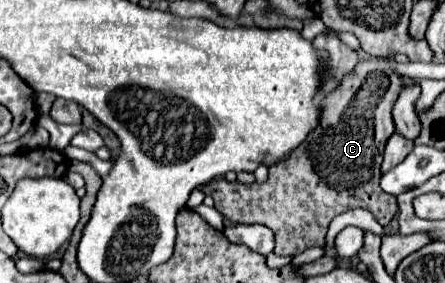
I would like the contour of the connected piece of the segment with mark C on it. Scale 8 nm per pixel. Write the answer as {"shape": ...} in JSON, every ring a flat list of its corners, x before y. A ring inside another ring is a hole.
{"shape":[[385,58,359,62,341,82,339,90,323,98,317,126,289,158,271,164,265,182,245,186,237,180,227,182,225,178,217,178,201,186,201,190,215,200,215,208,231,222,269,226,275,232,275,254,279,256,293,256,309,246,325,246,329,222,351,208,365,208,375,214,379,224,387,226,397,214,397,198,381,190,379,178,385,136,395,132,391,110,401,88,401,78,389,68],[311,146,325,146,325,156,329,156,329,184,317,174,313,156,319,154,311,154]]}

